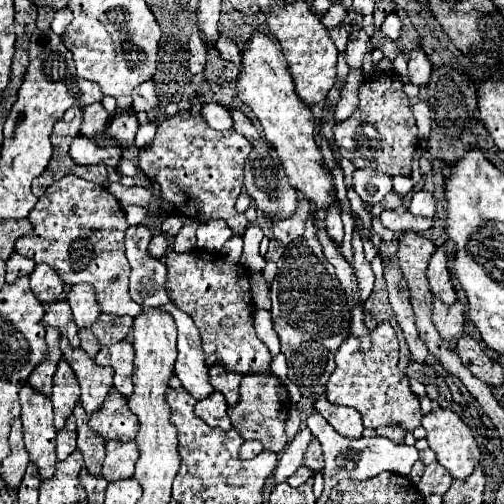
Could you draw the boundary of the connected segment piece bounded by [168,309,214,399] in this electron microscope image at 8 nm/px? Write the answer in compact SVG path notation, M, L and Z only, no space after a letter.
M168 309L174 315L178 327L178 359L176 375L182 381L182 387L194 397L204 399L214 389L208 381L208 367L204 365L204 353L194 321L180 309Z

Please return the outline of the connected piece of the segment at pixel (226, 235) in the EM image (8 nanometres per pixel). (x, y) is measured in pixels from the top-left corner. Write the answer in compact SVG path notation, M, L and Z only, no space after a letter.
M210 219L198 227L198 249L216 253L234 235L234 231L222 219Z

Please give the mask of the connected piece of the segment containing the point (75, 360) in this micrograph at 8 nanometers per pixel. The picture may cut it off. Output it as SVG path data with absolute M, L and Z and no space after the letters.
M60 337L60 349L62 349L68 365L74 369L76 379L80 383L80 389L82 389L80 403L82 403L86 415L96 413L102 407L104 399L108 397L108 391L114 387L112 369L98 367L94 363L94 359L90 359L80 347L78 349L70 347L66 337Z

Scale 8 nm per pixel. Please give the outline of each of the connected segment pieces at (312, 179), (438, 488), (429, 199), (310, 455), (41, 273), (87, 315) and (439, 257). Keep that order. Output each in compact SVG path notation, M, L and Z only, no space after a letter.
M254 29L250 41L242 51L242 67L236 89L238 97L252 109L252 113L262 123L264 137L268 139L270 145L274 145L282 161L284 173L288 175L288 181L314 203L316 211L328 209L334 201L332 195L334 189L328 169L322 163L320 147L314 141L314 117L308 105L298 99L280 43L276 43L272 35Z
M434 461L426 467L426 471L418 483L418 489L422 495L432 495L432 493L444 495L448 491L450 483L452 483L450 473L438 461Z
M428 191L414 193L408 211L414 213L414 215L422 215L422 217L434 217L434 213L436 213L436 209L434 209L434 197Z
M314 439L312 445L308 447L308 453L304 457L304 465L312 471L322 471L324 469L324 453L322 453L322 445Z
M36 265L36 269L30 275L30 289L36 295L36 299L44 305L50 305L62 297L64 283L56 275L56 271L48 265Z
M74 285L66 295L72 313L74 323L78 329L88 329L100 315L100 307L96 305L96 295L92 293L92 285Z
M438 247L434 251L426 275L428 275L428 281L430 281L432 295L440 297L442 303L452 305L456 301L456 293L454 293L454 287L452 287L452 281L450 281L450 273L448 273L448 267L446 267L446 251L444 249Z

